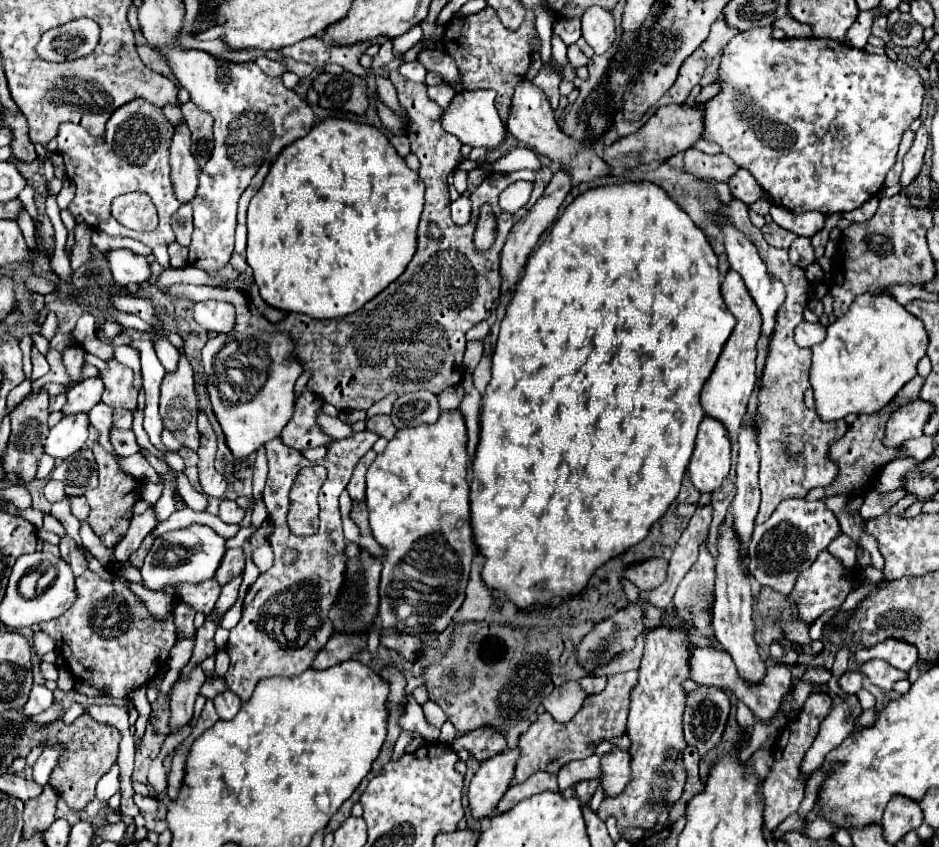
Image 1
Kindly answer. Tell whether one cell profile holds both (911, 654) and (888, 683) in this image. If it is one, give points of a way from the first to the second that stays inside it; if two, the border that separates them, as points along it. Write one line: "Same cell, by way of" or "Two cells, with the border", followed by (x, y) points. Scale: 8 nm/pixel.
Two cells, with the border (860, 663), (865, 663), (872, 659), (881, 659), (889, 662), (891, 666), (895, 666), (896, 669), (908, 672)

